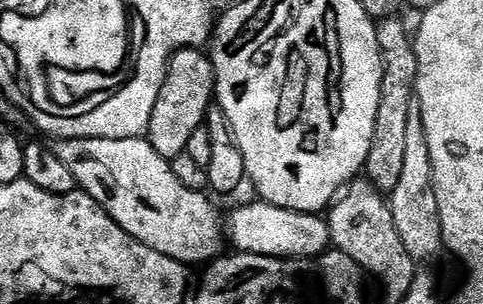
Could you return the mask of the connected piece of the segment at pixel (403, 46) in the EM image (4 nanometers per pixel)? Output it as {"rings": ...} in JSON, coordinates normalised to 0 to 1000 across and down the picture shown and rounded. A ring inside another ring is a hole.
{"rings":[[[801,53],[778,82],[781,145],[793,188],[793,260],[789,263],[789,342],[781,355],[776,431],[764,474],[764,513],[756,549],[758,595],[770,599],[787,632],[814,628],[830,579],[830,539],[839,500],[839,408],[843,368],[855,349],[855,286],[863,184],[853,115],[818,63]]]}

